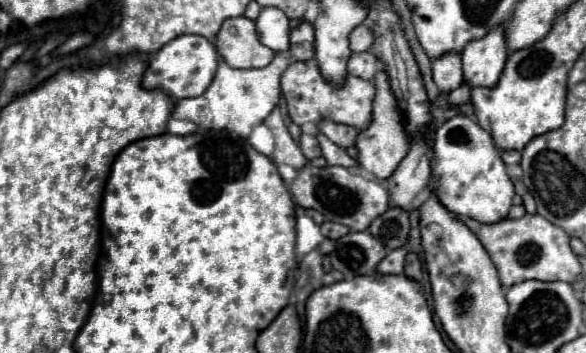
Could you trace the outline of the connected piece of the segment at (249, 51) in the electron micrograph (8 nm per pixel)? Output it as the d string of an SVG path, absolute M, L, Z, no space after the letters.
M248 17L226 19L216 35L216 49L234 69L266 67L276 55L260 43L254 21Z

